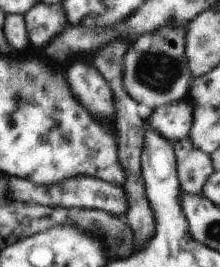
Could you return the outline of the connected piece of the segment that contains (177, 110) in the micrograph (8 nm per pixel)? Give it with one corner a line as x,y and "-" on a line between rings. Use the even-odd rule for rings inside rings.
186,100
154,108
146,121
152,129
156,130
156,133
160,133
164,139
174,144
189,137
193,122
193,105

